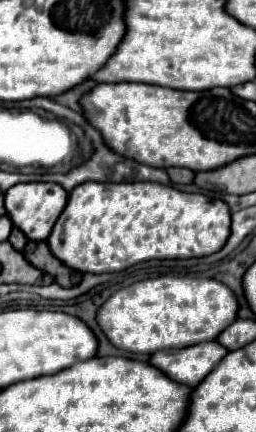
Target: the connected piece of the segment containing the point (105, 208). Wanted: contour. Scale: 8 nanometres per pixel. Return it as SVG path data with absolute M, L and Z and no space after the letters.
M140 181L140 183L82 183L70 197L58 217L48 245L50 251L68 267L88 273L112 273L128 269L150 259L190 259L206 257L220 251L230 235L230 209L220 199L210 199L200 193L184 193L174 187Z

